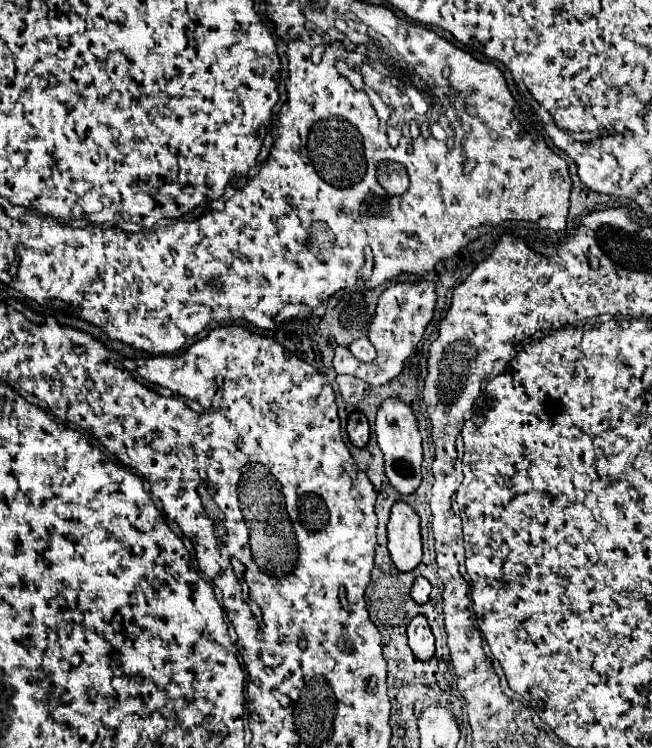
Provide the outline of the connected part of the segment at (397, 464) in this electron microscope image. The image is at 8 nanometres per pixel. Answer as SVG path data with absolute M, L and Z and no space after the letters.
M388 397L382 401L376 417L376 439L378 445L384 453L384 463L386 463L386 475L400 491L402 495L410 495L418 489L422 475L420 475L420 465L422 465L422 445L420 445L420 431L418 431L418 421L412 411L412 407L398 397Z

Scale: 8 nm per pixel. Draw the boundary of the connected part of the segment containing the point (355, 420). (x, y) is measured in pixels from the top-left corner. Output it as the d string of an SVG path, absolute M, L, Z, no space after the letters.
M352 411L348 417L348 437L356 447L364 447L368 443L368 435L370 435L370 427L368 427L368 419L364 417L364 413L360 411Z

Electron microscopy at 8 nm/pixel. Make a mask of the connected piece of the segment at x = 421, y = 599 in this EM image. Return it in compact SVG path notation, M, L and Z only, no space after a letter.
M416 577L414 585L412 585L412 591L410 591L410 597L416 601L416 603L426 603L428 601L428 595L430 595L430 581L424 579L424 577Z

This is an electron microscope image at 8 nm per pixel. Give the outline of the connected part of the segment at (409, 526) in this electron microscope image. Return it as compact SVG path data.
M396 501L396 505L392 505L388 521L388 551L400 571L410 571L420 563L420 517L406 501Z

